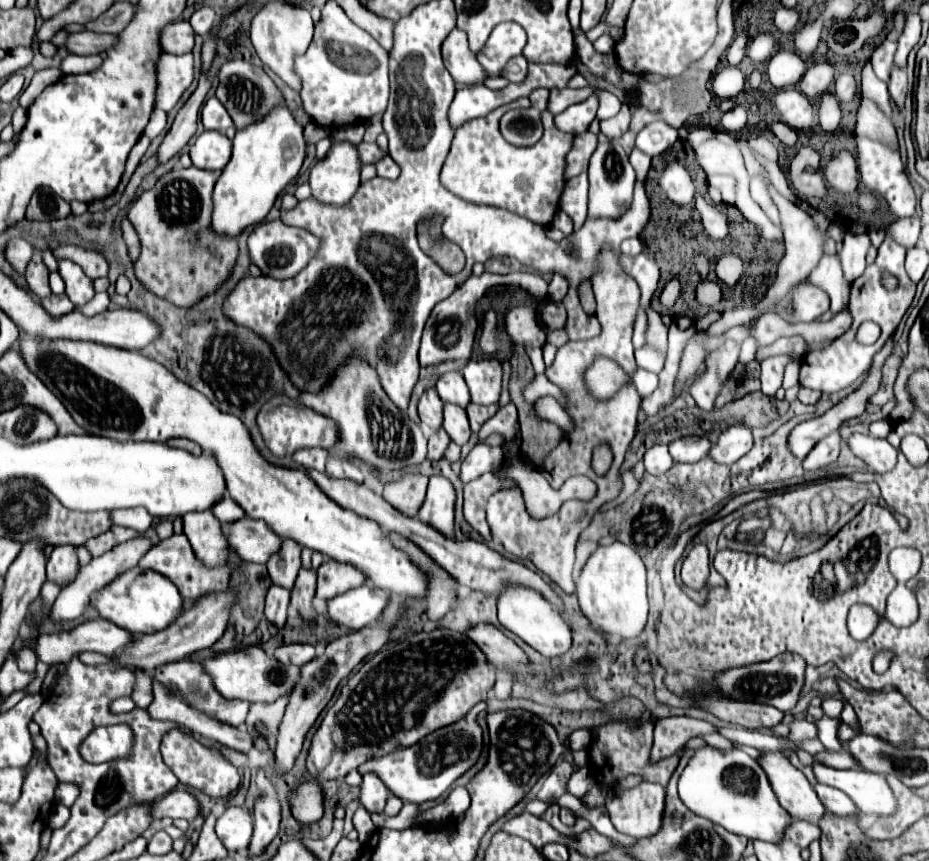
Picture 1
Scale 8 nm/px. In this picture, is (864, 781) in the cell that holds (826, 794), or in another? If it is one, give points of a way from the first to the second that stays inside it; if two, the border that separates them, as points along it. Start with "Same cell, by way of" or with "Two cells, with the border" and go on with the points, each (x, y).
Two cells, with the border (818, 783), (826, 784), (845, 792), (857, 805), (858, 811)

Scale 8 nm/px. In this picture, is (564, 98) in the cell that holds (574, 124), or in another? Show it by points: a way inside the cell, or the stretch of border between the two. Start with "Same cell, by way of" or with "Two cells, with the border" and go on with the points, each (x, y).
Two cells, with the border (554, 115), (561, 114), (569, 106), (584, 102), (589, 96), (597, 93)

